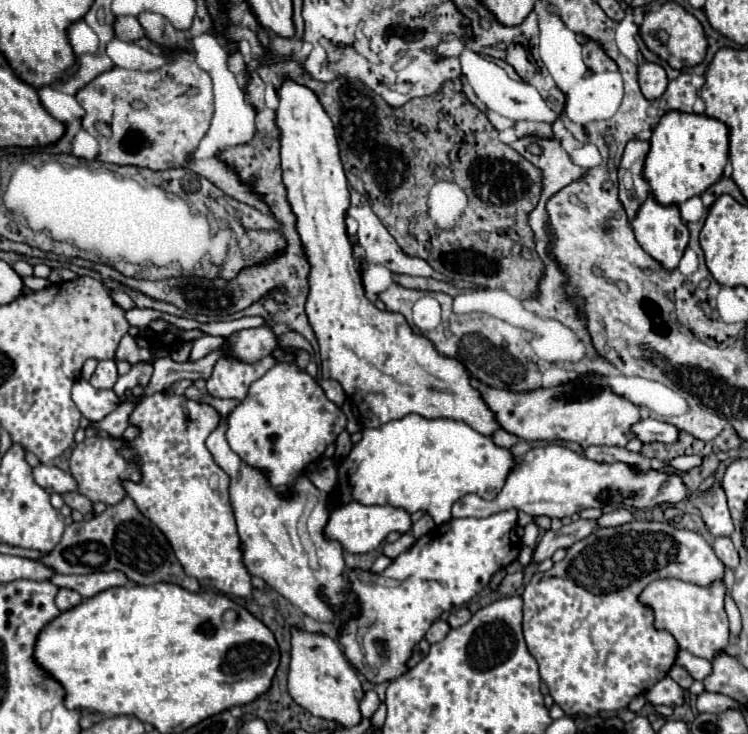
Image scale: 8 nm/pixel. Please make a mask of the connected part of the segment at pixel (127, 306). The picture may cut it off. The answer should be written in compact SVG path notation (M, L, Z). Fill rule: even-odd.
M112 289L111 297L125 311L130 310L131 308L135 307L135 304L131 300L131 298L125 292L121 290Z

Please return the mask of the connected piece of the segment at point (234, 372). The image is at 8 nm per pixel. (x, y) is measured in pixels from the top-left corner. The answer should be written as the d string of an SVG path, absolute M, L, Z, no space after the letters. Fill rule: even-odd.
M233 356L219 358L211 378L207 380L207 392L215 398L235 398L243 400L247 396L249 386L271 368L271 364L277 364L275 356L265 356L263 360L257 360L255 364L247 364L243 360L235 360Z

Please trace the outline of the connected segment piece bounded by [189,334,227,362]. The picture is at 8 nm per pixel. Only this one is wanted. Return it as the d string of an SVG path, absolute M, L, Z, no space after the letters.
M205 334L205 336L201 336L199 340L193 342L193 350L191 350L189 360L195 362L195 360L207 356L207 354L213 352L213 350L219 350L225 342L227 342L227 338L223 338L223 336L211 336L211 334Z

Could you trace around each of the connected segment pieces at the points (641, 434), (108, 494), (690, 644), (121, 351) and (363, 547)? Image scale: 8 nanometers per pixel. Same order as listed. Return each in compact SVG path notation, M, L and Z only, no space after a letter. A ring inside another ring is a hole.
M645 418L633 426L633 432L641 442L663 442L663 444L675 444L679 440L681 430L669 422Z
M85 438L83 442L79 442L73 448L73 454L69 458L69 470L71 476L77 480L77 492L87 496L91 502L103 502L107 506L111 504L119 504L127 492L123 488L123 482L127 480L135 480L135 484L139 484L141 480L141 472L139 472L139 460L127 460L121 456L121 450L125 448L123 438Z
M663 578L647 584L647 588L639 594L639 602L653 610L655 628L667 630L677 640L679 648L699 658L711 660L713 654L723 650L729 640L729 622L723 610L723 596L725 596L723 582L715 582L713 586L701 588L675 578Z
M125 334L119 342L115 360L126 360L133 365L140 361L151 360L153 358L151 352L150 348L139 347L134 337Z
M351 502L347 506L335 508L329 516L325 534L331 540L341 542L341 546L351 552L351 554L365 554L371 550L377 550L381 542L385 542L387 534L391 532L399 532L405 534L411 530L411 514L403 508L395 508L395 506L363 506L357 502Z

